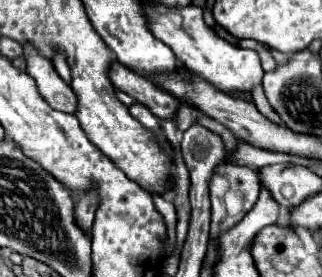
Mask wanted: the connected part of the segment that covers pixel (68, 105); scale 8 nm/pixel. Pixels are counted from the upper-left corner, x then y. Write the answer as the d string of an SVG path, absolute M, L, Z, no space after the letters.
M26 45L24 49L26 49L26 63L28 63L26 73L36 81L42 99L52 109L74 115L78 111L78 99L72 87L60 79L60 75L52 67L52 61L40 57L40 53L36 53L30 45Z

